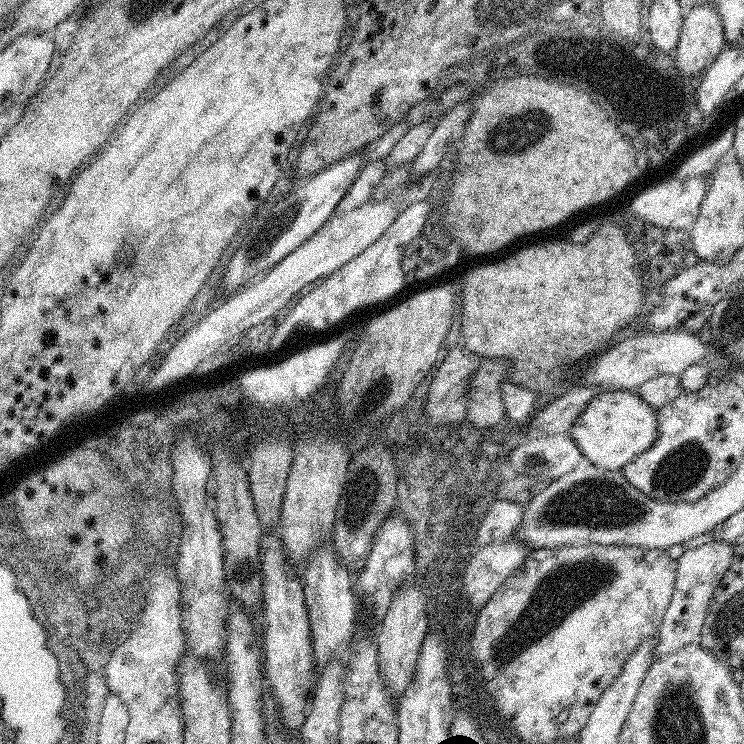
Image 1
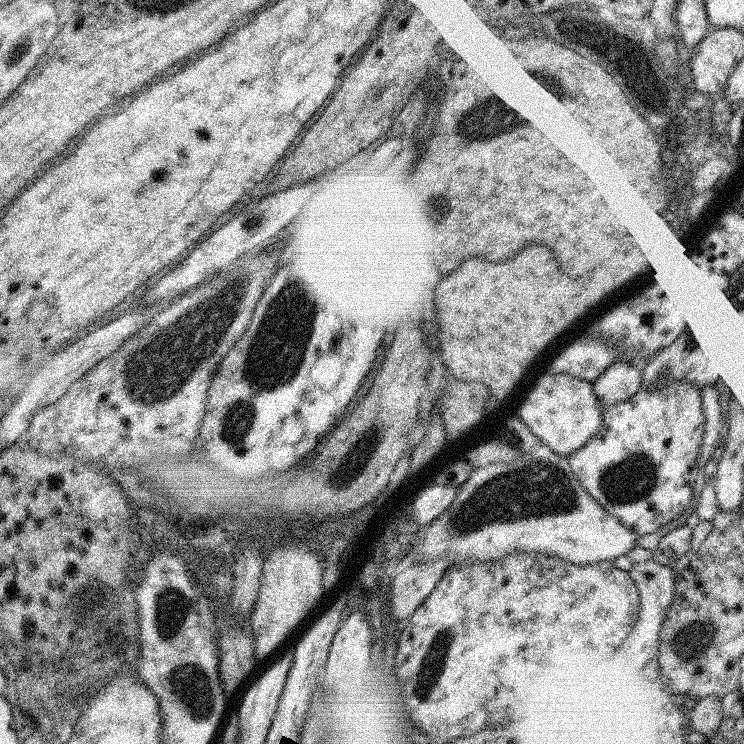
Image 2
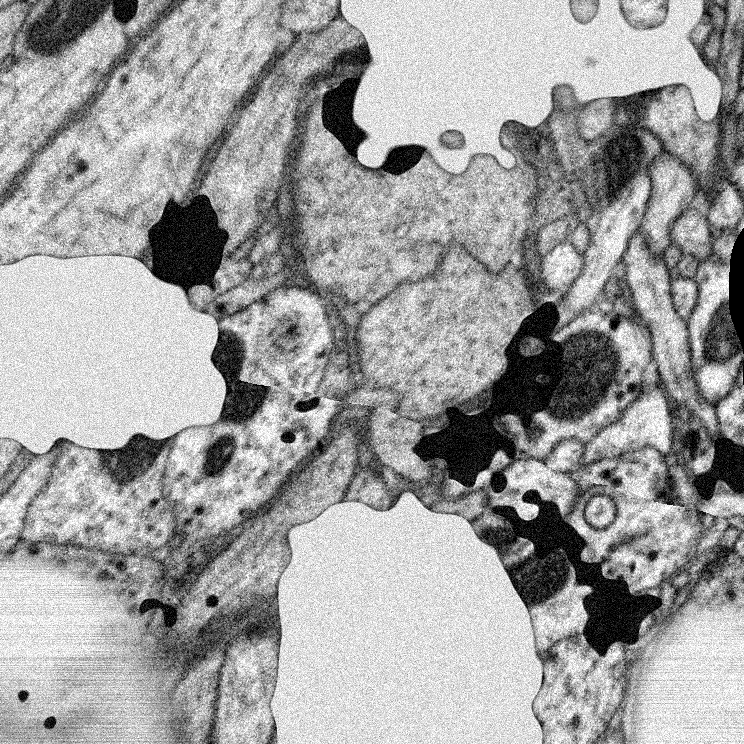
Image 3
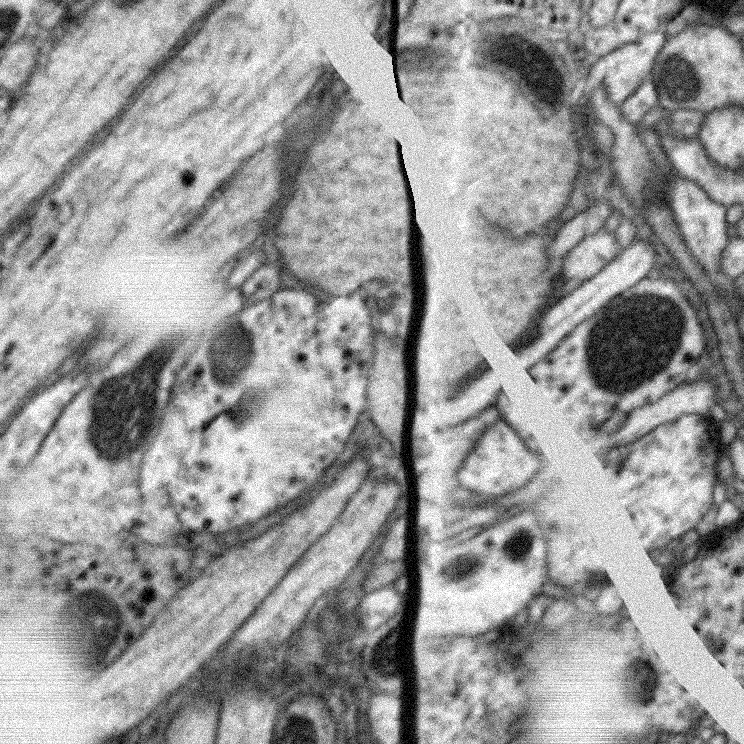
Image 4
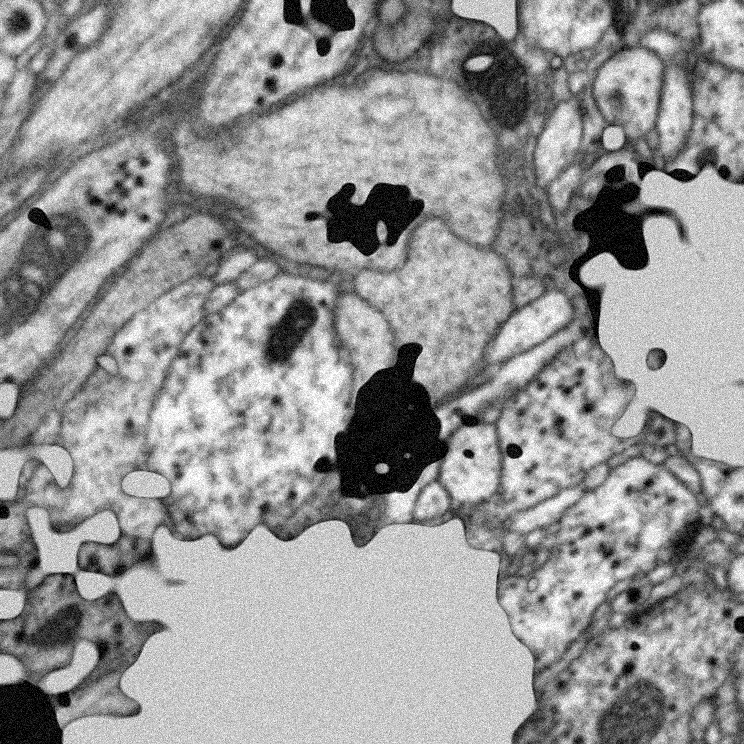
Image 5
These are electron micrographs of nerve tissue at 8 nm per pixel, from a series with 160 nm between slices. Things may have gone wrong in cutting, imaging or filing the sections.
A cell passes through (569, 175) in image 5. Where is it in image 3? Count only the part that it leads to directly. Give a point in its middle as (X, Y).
(624, 189)

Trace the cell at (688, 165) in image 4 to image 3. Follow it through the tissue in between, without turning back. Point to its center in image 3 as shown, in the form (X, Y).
(690, 232)

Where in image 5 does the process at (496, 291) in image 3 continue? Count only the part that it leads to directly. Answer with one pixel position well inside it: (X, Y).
(451, 298)

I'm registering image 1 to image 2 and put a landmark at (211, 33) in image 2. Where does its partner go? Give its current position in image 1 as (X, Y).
(203, 38)

